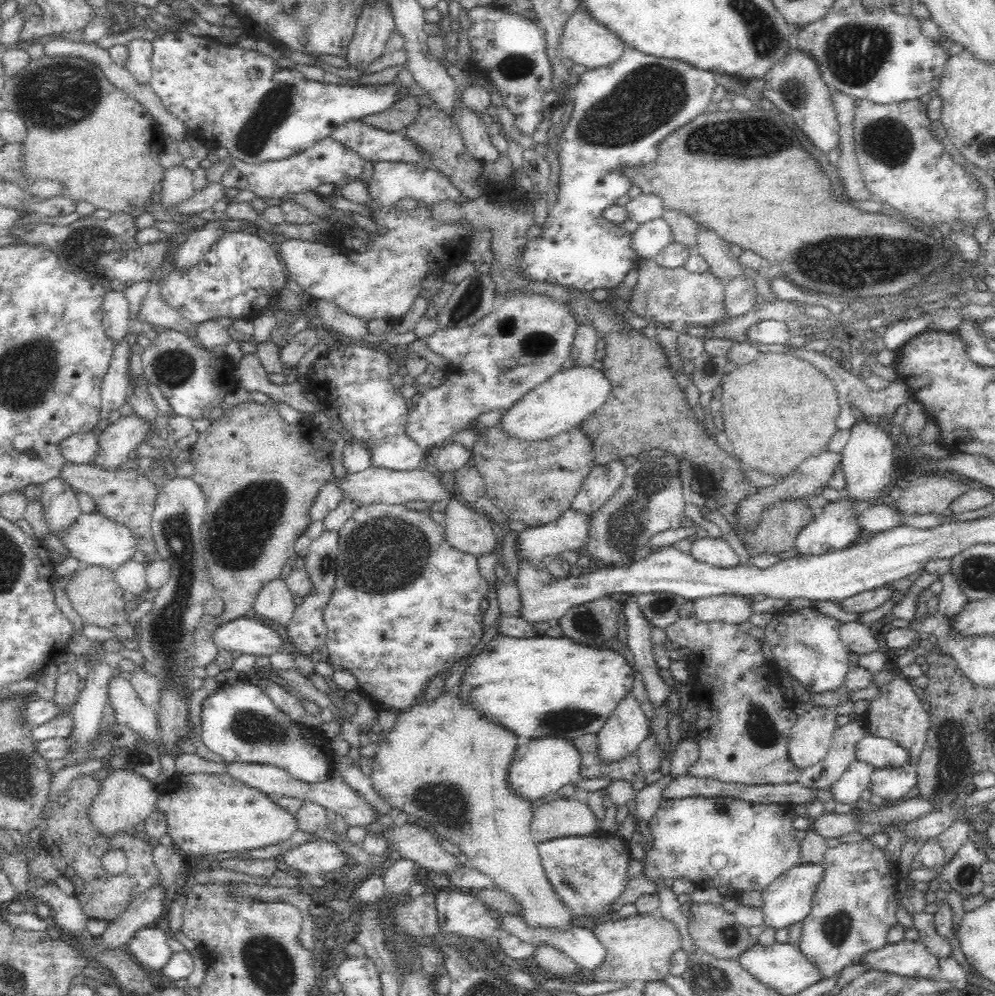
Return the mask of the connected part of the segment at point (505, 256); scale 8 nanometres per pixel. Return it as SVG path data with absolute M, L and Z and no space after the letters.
M482 195L471 199L471 202L464 204L464 206L460 206L453 200L446 199L437 203L427 204L425 210L427 210L427 214L434 220L441 223L468 219L474 225L474 230L478 230L480 227L492 229L492 244L490 244L490 249L494 254L494 261L490 265L490 275L494 279L496 293L502 294L502 292L508 292L508 290L510 294L522 292L522 286L526 286L530 282L530 280L520 278L515 274L515 265L520 260L520 254L524 250L525 242L528 241L524 233L531 224L533 206L527 206L527 204L493 203L487 196Z

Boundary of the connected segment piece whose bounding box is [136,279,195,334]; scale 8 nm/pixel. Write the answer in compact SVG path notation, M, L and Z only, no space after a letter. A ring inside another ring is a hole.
M158 279L151 282L140 304L136 324L159 329L174 329L186 334L194 332L194 325L160 298L159 286Z

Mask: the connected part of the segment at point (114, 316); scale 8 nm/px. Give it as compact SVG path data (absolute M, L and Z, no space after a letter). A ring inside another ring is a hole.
M107 292L102 302L102 328L115 345L126 338L126 334L134 329L129 317L129 302L124 292Z

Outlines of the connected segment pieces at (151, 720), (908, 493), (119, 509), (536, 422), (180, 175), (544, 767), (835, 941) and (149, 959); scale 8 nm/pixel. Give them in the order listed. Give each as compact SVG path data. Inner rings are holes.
M120 676L113 677L108 688L108 700L119 724L130 726L146 742L158 744L158 725L155 711L139 699L131 682Z
M922 476L914 478L894 506L907 514L943 514L956 498L964 495L974 486L946 478L946 476Z
M67 463L61 476L78 492L90 495L95 503L95 509L99 514L122 524L128 528L135 540L136 555L146 564L154 561L158 549L152 534L152 514L156 509L156 499L160 489L156 486L156 480L140 469L116 469L106 470L99 468L94 463L73 464Z
M597 364L574 365L550 375L503 413L500 421L504 429L521 440L546 440L581 423L602 406L612 392L612 381L603 370L594 368Z
M184 163L174 165L163 170L161 178L161 200L166 207L177 203L179 200L192 196L194 190L194 172L188 170Z
M538 736L521 741L517 746L508 770L508 779L516 792L530 799L549 798L556 795L562 786L582 780L580 765L580 751L573 739L566 736Z
M870 838L858 842L841 843L834 848L827 847L821 860L822 876L813 890L810 914L802 922L802 936L798 947L813 964L823 972L824 978L830 978L846 966L861 965L868 952L886 947L889 931L897 924L896 912L900 908L896 898L896 884L903 878L896 861L888 860L886 852L876 846Z
M153 925L138 930L129 941L127 949L139 966L162 971L173 954L167 943L168 939L162 930Z

